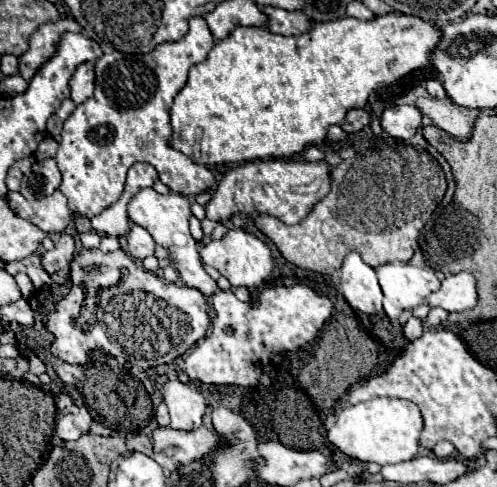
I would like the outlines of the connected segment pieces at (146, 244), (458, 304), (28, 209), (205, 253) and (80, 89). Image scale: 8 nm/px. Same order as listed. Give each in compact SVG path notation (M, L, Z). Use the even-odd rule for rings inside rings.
M130 225L130 231L124 235L126 237L126 253L134 259L146 259L148 255L154 255L154 239L146 229L140 225Z
M472 273L448 275L442 287L428 297L430 307L442 307L446 311L466 311L472 309L476 301L476 279Z
M56 189L50 197L36 201L26 201L20 193L8 193L6 199L18 217L30 221L32 225L40 227L46 233L62 233L70 223L72 213L60 189Z
M228 229L228 233L222 239L204 245L200 249L200 259L204 265L210 265L216 271L220 271L220 275L226 277L232 283L232 287L262 287L262 279L268 279L274 267L270 249L258 237L242 229Z
M82 63L70 81L70 99L80 105L86 99L90 99L94 93L94 65L92 63Z

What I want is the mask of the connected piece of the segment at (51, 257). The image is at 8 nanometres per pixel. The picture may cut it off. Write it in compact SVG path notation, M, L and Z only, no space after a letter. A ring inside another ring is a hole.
M64 233L58 243L54 245L52 251L46 251L44 253L44 269L46 271L58 271L58 269L64 269L70 265L70 261L74 259L74 253L76 253L76 241L72 235Z

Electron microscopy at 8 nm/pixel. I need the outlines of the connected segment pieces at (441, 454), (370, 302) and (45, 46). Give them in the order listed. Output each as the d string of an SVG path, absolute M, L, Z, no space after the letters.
M438 441L434 447L432 447L434 455L438 459L446 459L446 457L452 457L454 455L454 445L450 441Z
M356 251L348 253L340 269L342 293L350 307L358 313L376 315L382 311L382 289L378 285L376 273L366 265Z
M60 19L56 23L40 25L30 39L30 49L20 57L20 77L30 81L36 69L40 69L40 65L44 65L44 61L56 53L56 41L60 41L60 37L68 31L78 33L80 25L74 19Z

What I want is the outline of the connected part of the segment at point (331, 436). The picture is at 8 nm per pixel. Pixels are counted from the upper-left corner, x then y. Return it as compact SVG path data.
M376 397L372 401L342 409L336 425L328 431L328 441L352 459L364 463L374 461L380 465L390 465L416 457L420 431L422 431L422 415L418 405L406 399Z

